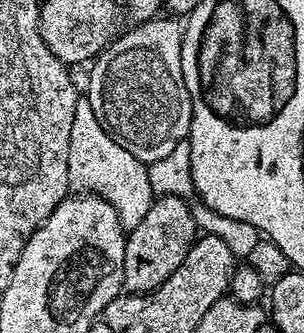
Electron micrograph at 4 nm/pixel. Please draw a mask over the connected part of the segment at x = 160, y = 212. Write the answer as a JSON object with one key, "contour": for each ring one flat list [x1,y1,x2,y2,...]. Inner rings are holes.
{"contour":[[157,196,151,210,139,222,139,226,128,229,125,237,125,253,123,254,123,288,129,294,154,292,179,266,183,266,183,258,193,248,198,239,199,229,193,221,191,205,183,202,183,198,174,196]]}

